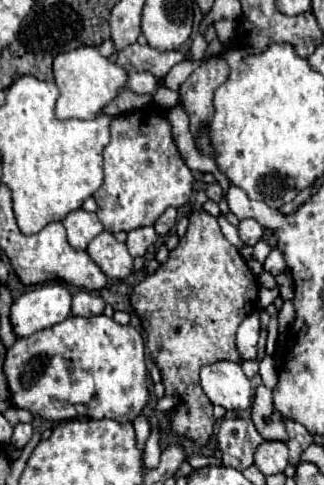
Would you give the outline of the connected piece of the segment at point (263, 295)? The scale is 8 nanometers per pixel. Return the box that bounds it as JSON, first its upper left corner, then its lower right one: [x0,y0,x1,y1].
[258,285,279,309]

